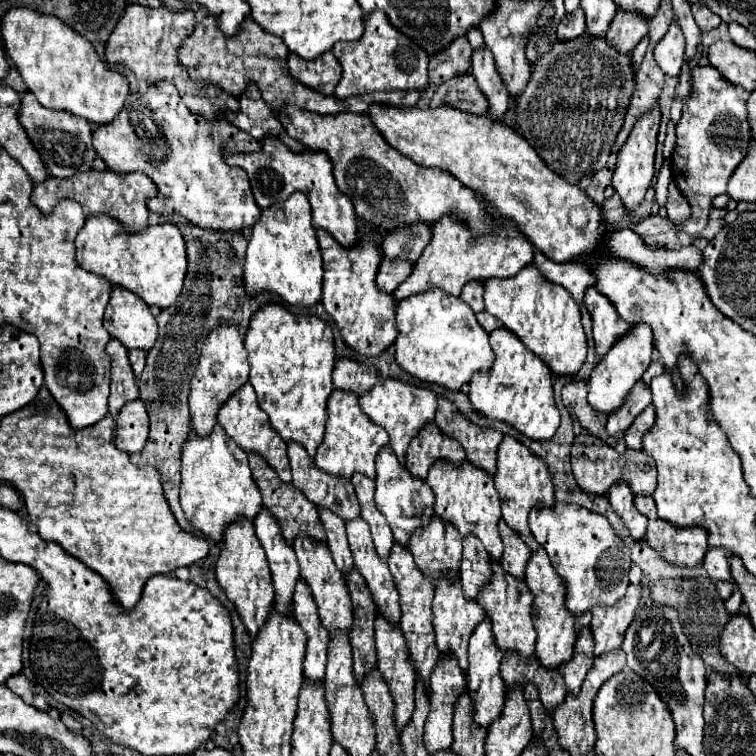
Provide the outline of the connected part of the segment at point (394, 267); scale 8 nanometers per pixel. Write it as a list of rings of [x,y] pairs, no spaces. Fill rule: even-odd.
[[[384,257],[384,261],[380,263],[380,273],[376,275],[376,285],[380,285],[380,289],[394,293],[396,285],[400,285],[414,269],[412,261],[390,261]]]

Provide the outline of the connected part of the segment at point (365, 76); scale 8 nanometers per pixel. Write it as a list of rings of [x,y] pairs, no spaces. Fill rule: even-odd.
[[[370,13],[364,21],[364,35],[358,41],[340,41],[332,47],[332,53],[342,65],[342,79],[334,91],[338,99],[370,91],[424,89],[428,85],[428,53],[392,27],[384,13]]]

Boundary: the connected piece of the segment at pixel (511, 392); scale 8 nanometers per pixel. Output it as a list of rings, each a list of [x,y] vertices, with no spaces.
[[[504,327],[490,333],[490,345],[494,351],[494,365],[488,371],[476,373],[472,377],[468,393],[472,407],[492,419],[510,423],[530,439],[550,439],[560,425],[560,411],[556,407],[552,389],[552,371]]]

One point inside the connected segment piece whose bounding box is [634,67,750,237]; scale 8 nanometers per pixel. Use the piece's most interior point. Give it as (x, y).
(712, 135)

